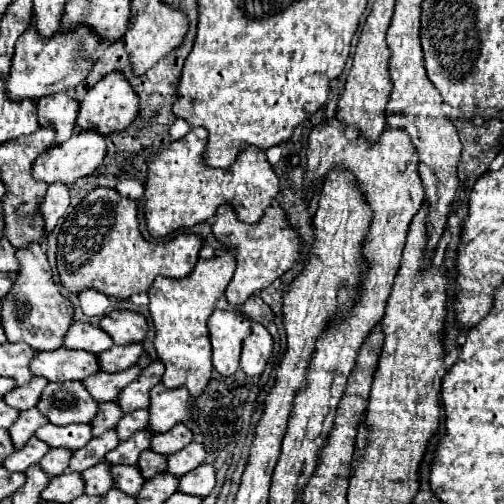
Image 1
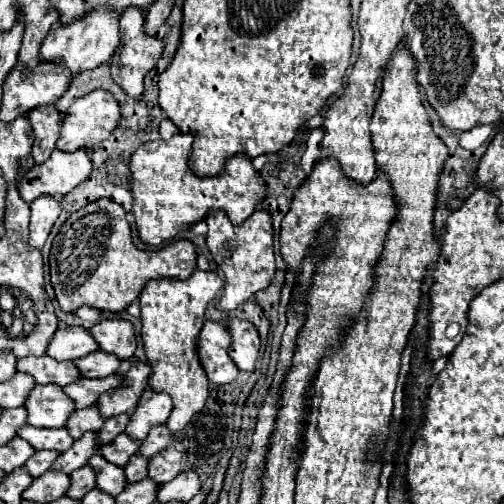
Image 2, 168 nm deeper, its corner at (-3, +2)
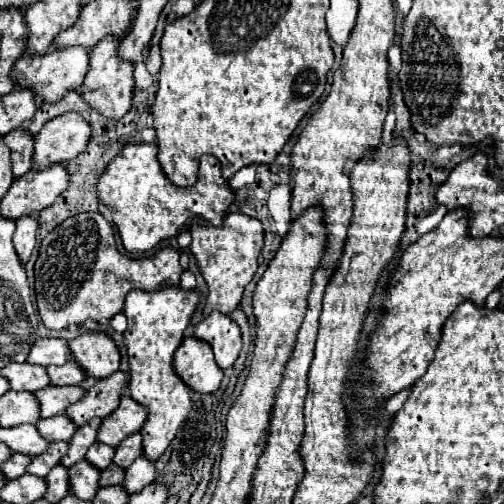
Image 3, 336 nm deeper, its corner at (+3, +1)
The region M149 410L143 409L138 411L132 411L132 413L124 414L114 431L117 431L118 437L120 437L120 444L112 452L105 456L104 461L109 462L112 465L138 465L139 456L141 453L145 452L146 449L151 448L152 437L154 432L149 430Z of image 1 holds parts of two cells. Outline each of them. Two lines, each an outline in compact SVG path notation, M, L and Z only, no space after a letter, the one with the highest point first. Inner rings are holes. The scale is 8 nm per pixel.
M148 409L132 411L132 413L124 414L124 417L120 419L114 431L117 431L120 440L126 441L137 431L141 431L143 428L148 428L149 416L150 413Z
M143 428L126 441L120 440L119 446L109 452L104 461L112 465L138 465L141 453L151 448L153 434L149 428Z

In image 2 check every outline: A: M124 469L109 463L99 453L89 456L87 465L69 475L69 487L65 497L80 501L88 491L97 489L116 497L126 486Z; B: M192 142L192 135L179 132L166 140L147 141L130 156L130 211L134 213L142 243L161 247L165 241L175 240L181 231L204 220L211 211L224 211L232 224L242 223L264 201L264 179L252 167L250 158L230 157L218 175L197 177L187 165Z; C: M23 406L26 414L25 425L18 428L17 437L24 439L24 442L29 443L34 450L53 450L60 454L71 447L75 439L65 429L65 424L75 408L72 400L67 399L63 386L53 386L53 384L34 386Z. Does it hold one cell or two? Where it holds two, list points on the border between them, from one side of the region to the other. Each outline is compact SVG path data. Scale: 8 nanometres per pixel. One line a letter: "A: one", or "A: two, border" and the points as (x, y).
A: two, border (87, 463), (95, 473), (94, 481), (97, 488)
B: one
C: two, border (25, 424), (39, 427), (64, 427)

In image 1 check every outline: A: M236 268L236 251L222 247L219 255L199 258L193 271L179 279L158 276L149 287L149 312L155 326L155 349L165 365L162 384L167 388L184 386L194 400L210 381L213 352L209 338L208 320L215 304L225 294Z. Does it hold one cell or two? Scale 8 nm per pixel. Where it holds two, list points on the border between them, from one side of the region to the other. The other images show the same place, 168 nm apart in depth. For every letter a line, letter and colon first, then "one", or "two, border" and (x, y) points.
A: one

